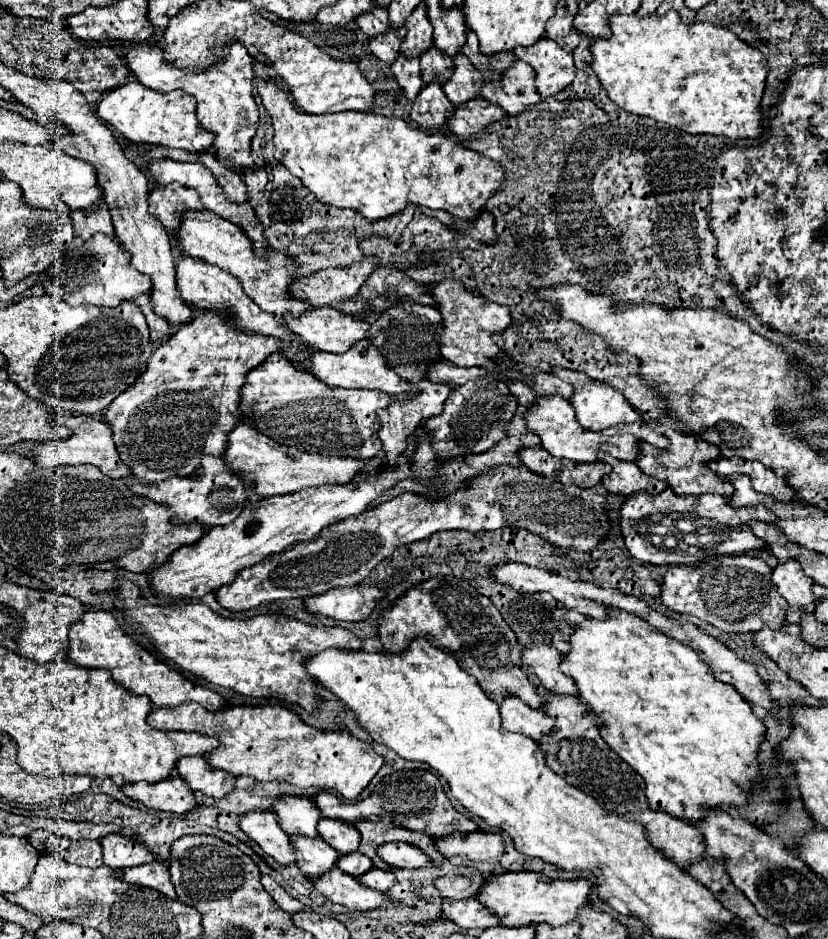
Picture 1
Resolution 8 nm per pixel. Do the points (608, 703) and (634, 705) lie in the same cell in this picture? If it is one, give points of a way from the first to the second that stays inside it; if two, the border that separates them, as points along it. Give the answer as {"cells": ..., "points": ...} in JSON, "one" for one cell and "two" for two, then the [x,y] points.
{"cells":"one","points":[[621,705]]}

